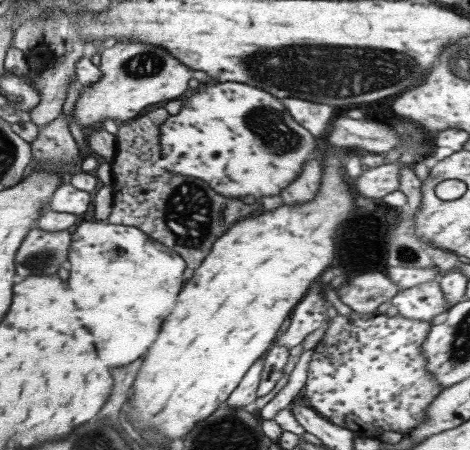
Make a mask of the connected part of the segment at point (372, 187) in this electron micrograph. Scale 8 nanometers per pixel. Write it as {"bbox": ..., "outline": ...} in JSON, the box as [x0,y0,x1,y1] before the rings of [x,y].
{"bbox":[355,162,402,198],"outline":[[[399,162],[383,164],[376,168],[368,168],[361,172],[355,182],[355,192],[363,198],[382,198],[386,194],[398,189],[399,169],[402,168]]]}

